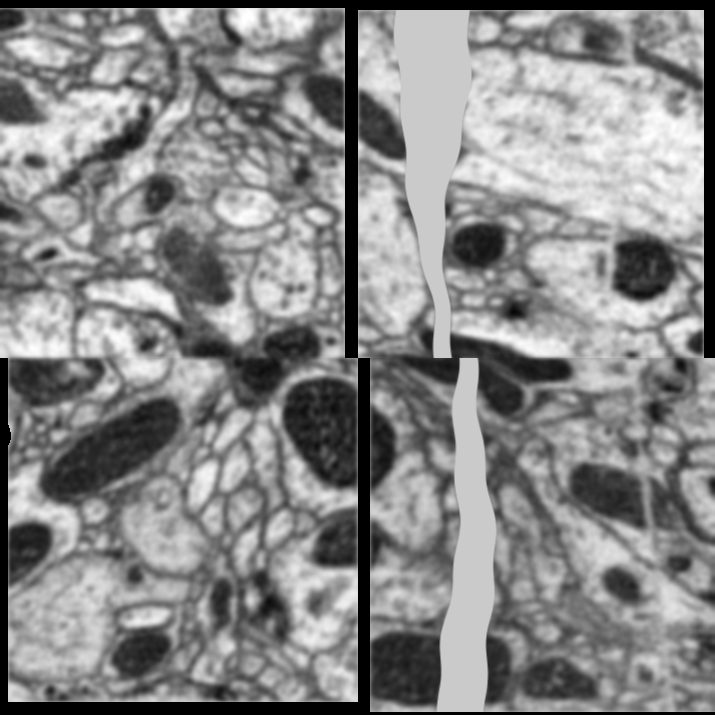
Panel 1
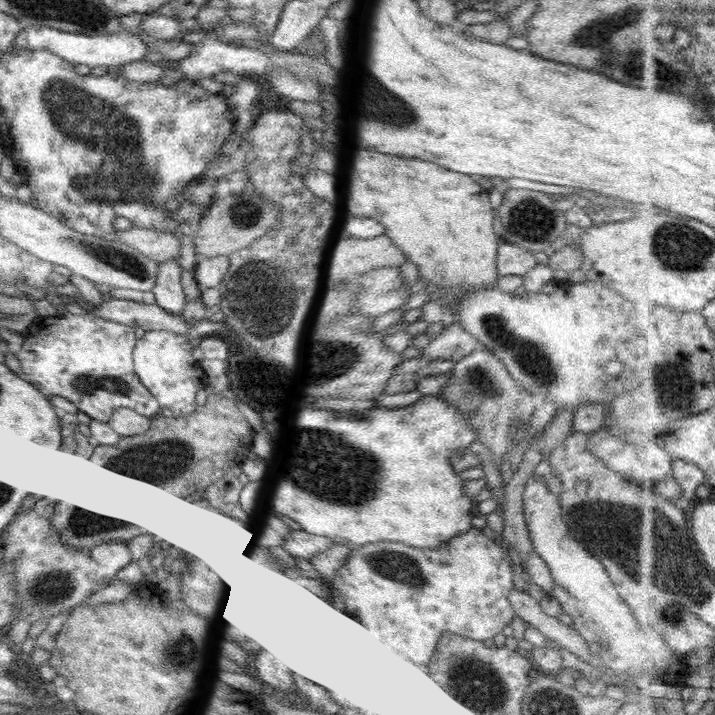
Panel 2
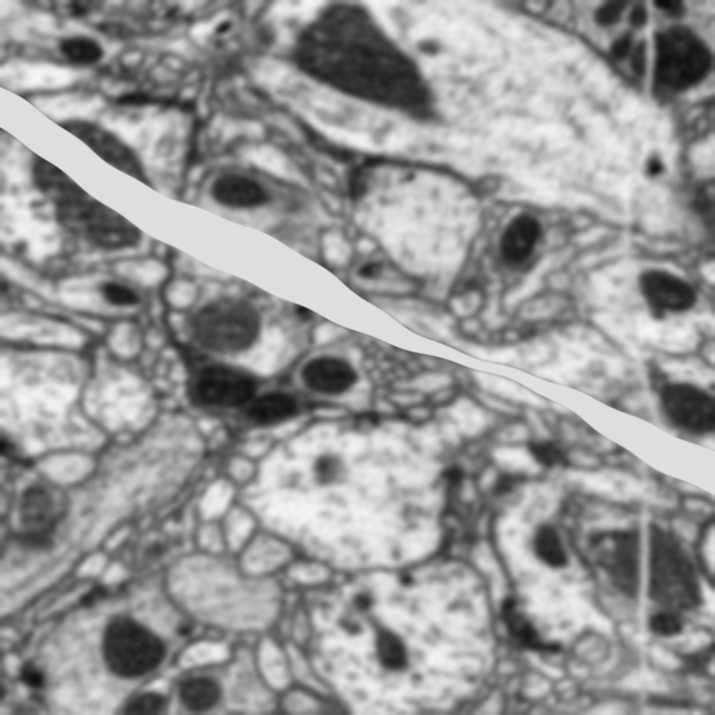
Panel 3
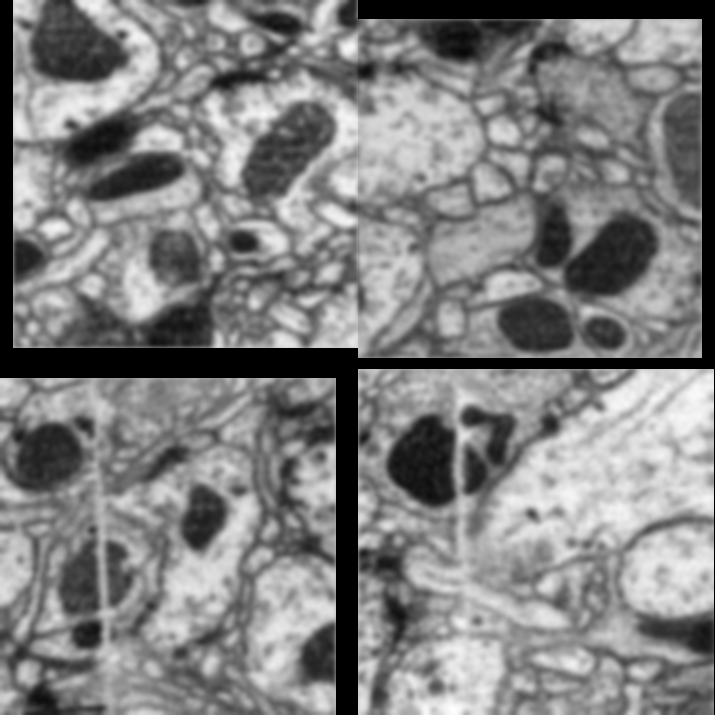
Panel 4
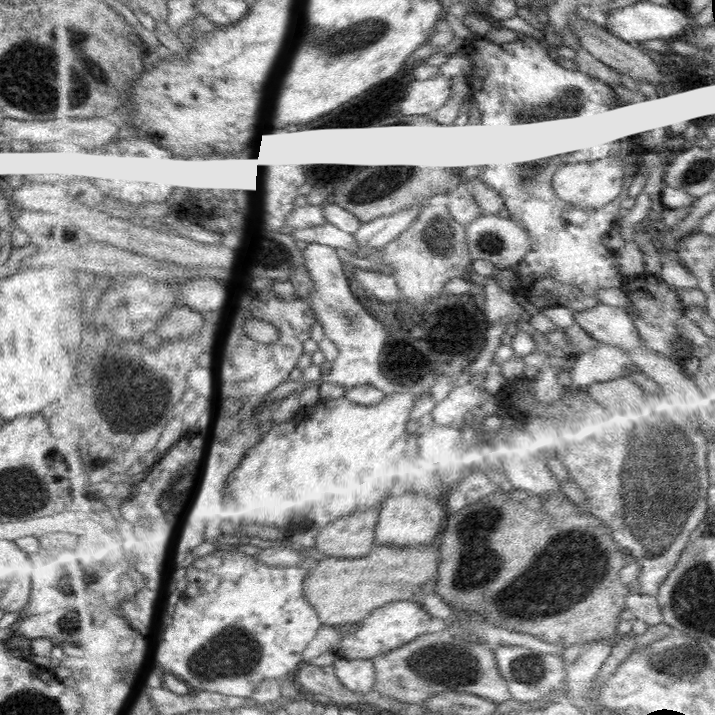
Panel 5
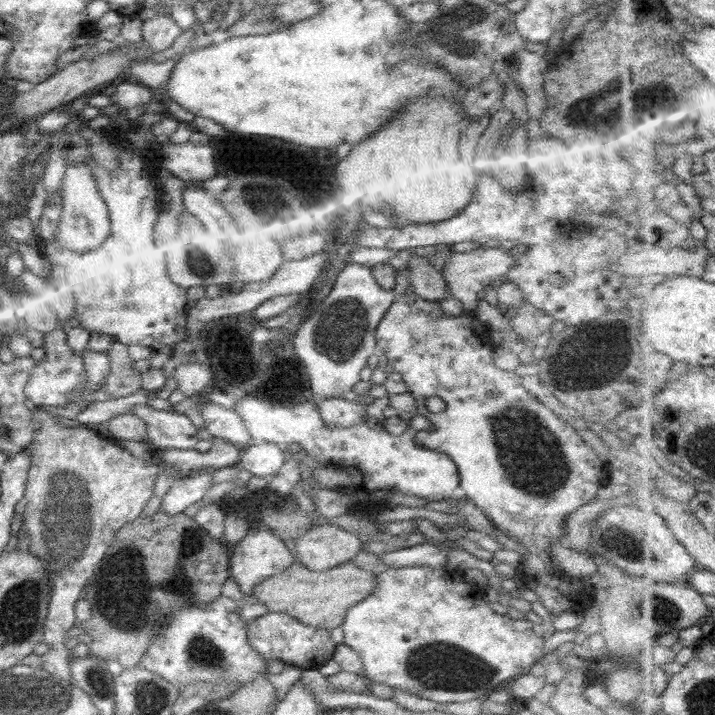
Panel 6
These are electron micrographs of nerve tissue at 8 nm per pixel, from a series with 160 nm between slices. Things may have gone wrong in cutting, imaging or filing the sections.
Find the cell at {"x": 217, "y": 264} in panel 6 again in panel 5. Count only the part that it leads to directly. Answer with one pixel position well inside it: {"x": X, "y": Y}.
{"x": 505, "y": 243}

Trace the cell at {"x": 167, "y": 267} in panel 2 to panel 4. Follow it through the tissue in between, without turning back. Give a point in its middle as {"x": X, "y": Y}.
{"x": 288, "y": 316}

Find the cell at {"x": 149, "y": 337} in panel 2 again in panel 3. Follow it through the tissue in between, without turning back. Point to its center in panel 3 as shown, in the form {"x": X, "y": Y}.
{"x": 117, "y": 397}

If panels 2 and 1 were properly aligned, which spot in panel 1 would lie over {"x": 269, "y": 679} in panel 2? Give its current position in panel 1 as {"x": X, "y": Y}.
{"x": 240, "y": 621}

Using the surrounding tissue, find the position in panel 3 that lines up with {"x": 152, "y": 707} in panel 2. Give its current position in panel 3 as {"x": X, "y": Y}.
{"x": 114, "y": 711}

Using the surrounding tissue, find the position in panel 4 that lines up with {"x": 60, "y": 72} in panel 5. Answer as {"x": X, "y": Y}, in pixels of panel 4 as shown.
{"x": 455, "y": 467}

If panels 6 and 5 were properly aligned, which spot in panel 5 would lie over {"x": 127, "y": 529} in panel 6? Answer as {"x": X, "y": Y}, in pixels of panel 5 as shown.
{"x": 584, "y": 497}

